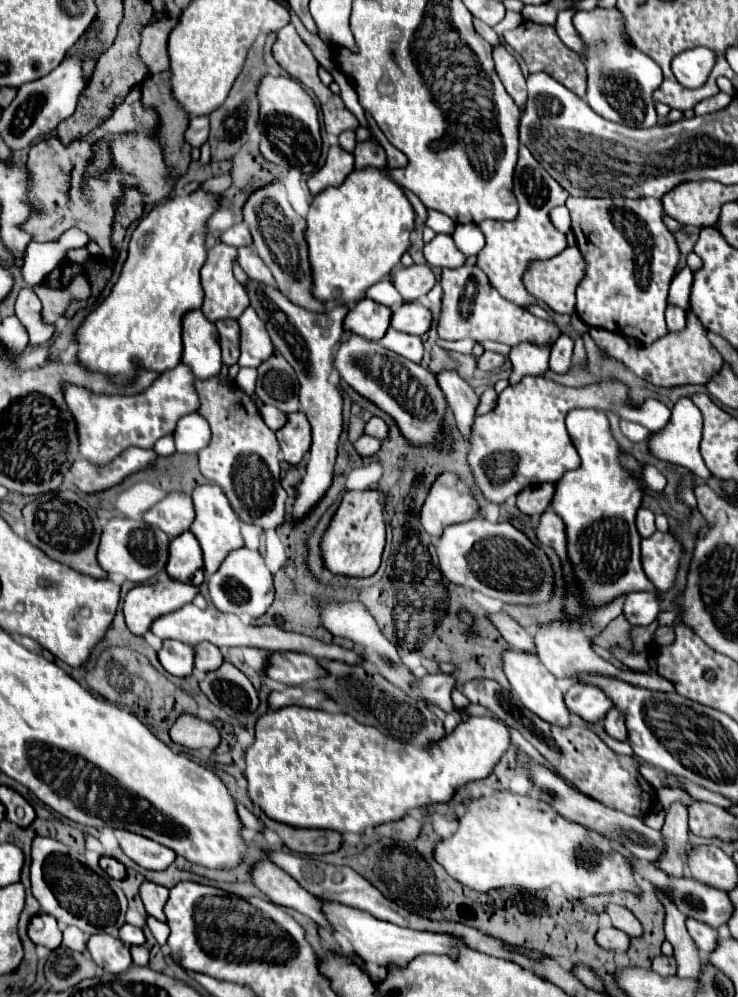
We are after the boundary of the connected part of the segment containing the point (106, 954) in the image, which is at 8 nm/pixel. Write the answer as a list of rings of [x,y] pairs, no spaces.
[[[95,934],[89,938],[87,950],[95,964],[111,974],[121,974],[131,966],[129,948],[109,934]]]

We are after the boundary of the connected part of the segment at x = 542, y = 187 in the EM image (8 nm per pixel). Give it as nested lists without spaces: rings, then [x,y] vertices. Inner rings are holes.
[[[527,146],[519,148],[519,162],[515,168],[513,194],[519,202],[519,216],[513,222],[483,220],[479,224],[481,232],[485,234],[487,244],[477,256],[477,266],[481,266],[481,270],[489,276],[491,284],[499,290],[503,298],[509,298],[511,302],[519,306],[531,306],[537,300],[523,286],[523,274],[533,260],[553,258],[567,248],[567,236],[551,224],[549,212],[555,206],[565,204],[569,194],[545,172],[545,168],[533,158]]]

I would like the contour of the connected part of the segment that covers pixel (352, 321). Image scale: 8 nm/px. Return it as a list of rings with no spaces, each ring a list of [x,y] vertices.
[[[363,298],[347,314],[343,326],[345,326],[345,330],[351,330],[363,338],[379,340],[385,336],[385,332],[389,328],[389,318],[391,318],[391,308],[377,304],[375,300]]]

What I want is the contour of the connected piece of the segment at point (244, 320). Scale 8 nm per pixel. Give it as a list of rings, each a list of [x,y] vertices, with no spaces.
[[[249,306],[241,318],[241,356],[239,356],[239,366],[251,366],[257,368],[261,366],[273,352],[273,344],[269,340],[269,334],[265,330],[265,324],[261,318],[255,314],[255,310]]]

